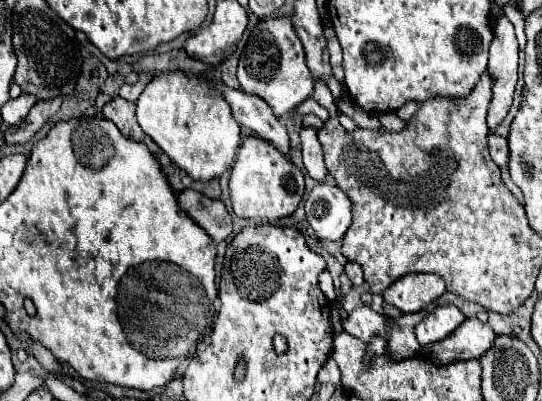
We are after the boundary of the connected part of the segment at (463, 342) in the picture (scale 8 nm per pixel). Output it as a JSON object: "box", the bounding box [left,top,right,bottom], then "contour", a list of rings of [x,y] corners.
{"box":[429,318,493,363],"contour":[[[468,318],[451,337],[435,343],[429,349],[429,357],[439,363],[463,361],[463,359],[479,359],[483,351],[487,351],[493,343],[493,329],[488,323],[481,322],[478,318]]]}

